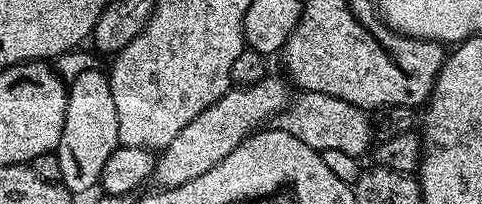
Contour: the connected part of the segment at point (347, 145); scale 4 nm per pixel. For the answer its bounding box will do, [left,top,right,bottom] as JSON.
[276,91,372,157]

